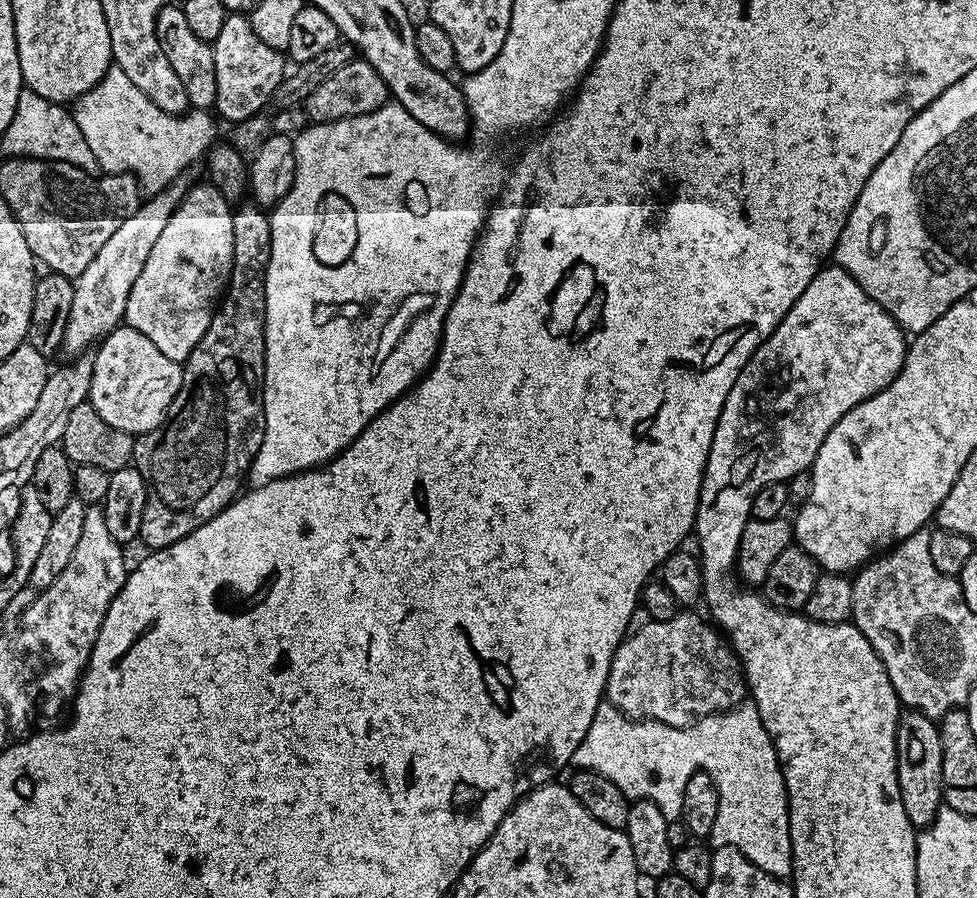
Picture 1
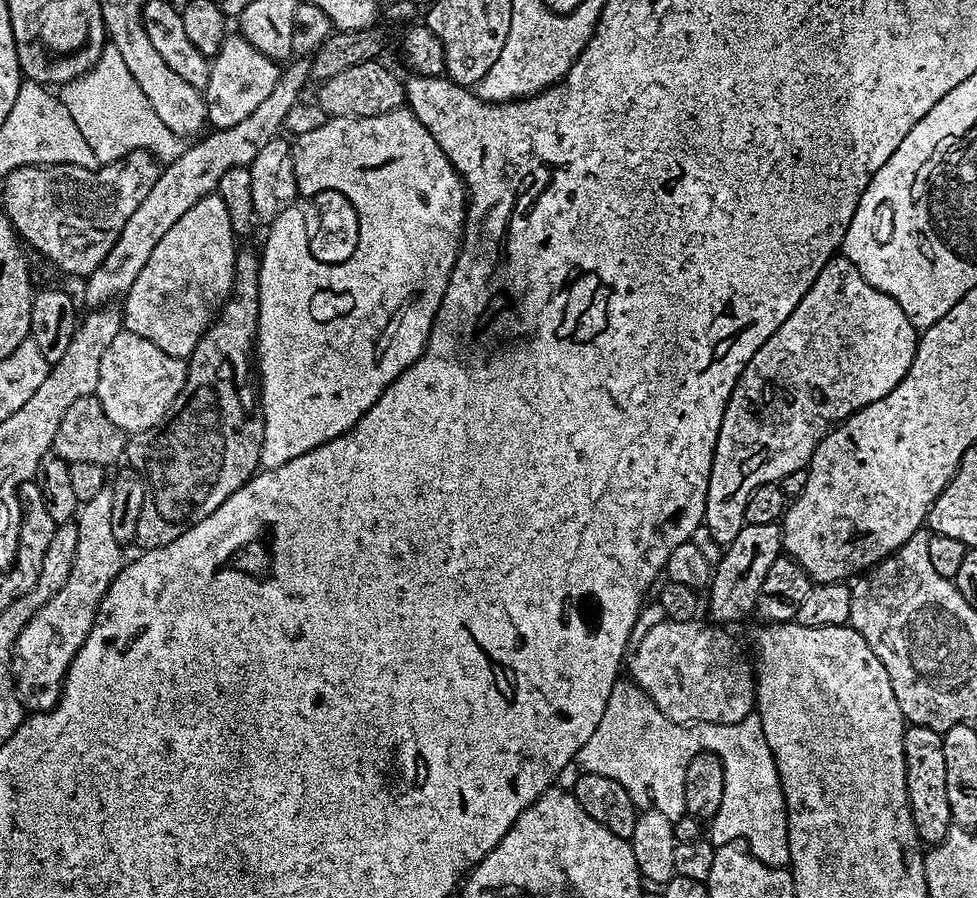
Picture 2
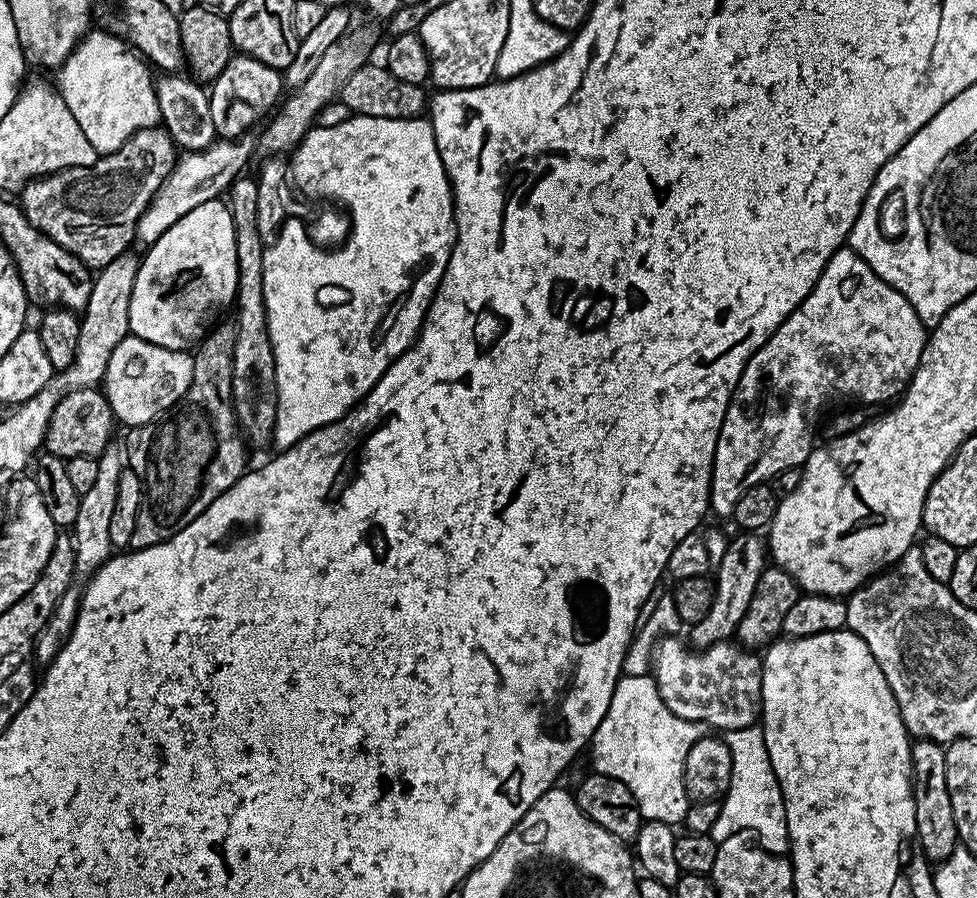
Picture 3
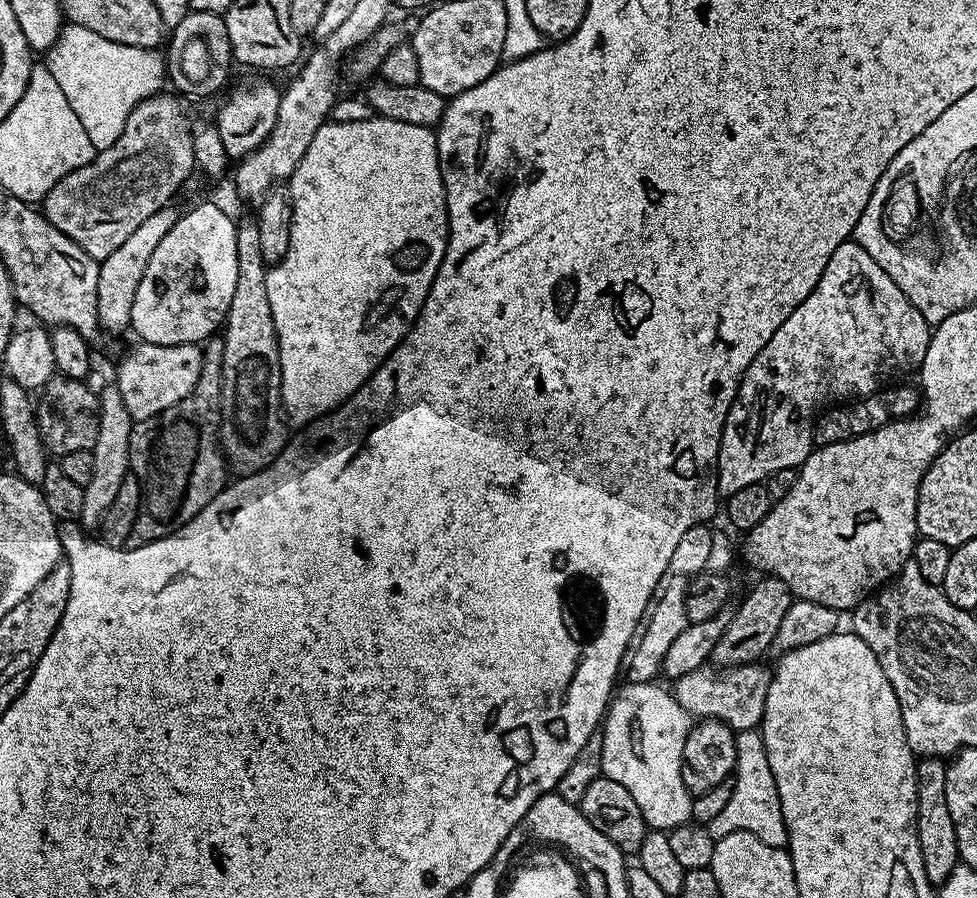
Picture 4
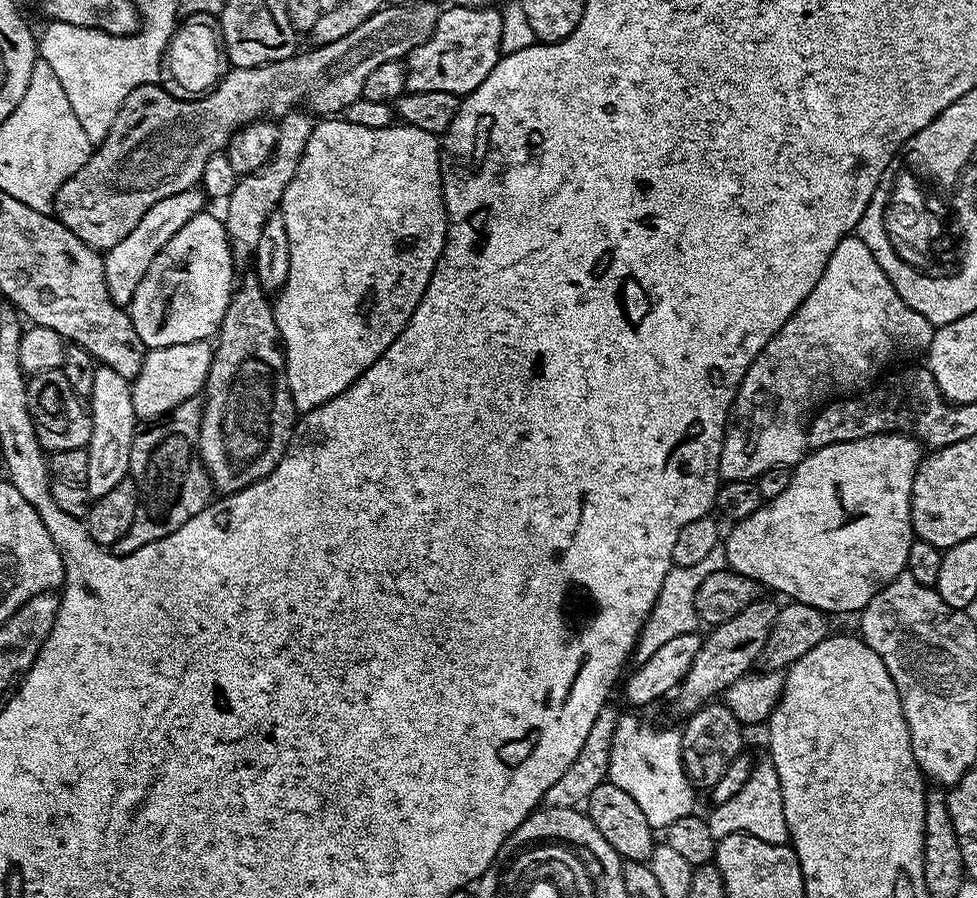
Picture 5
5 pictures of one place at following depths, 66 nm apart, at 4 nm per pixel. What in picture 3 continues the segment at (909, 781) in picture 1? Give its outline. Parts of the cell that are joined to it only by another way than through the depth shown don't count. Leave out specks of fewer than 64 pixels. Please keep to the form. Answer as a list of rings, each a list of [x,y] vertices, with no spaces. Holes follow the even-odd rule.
[[[939,739],[912,740],[912,793],[916,819],[916,843],[929,862],[945,860],[958,847],[950,789],[946,786],[945,745]]]

